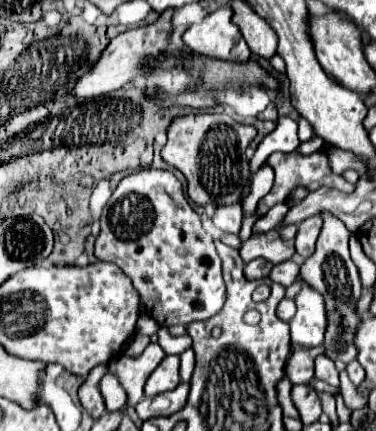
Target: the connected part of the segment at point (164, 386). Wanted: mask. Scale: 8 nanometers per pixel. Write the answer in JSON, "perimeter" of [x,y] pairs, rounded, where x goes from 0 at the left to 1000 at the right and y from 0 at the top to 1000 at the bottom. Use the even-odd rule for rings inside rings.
{"perimeter":[[[444,824],[428,847],[396,870],[386,916],[407,921],[439,907],[460,907],[476,893],[476,824]]]}

